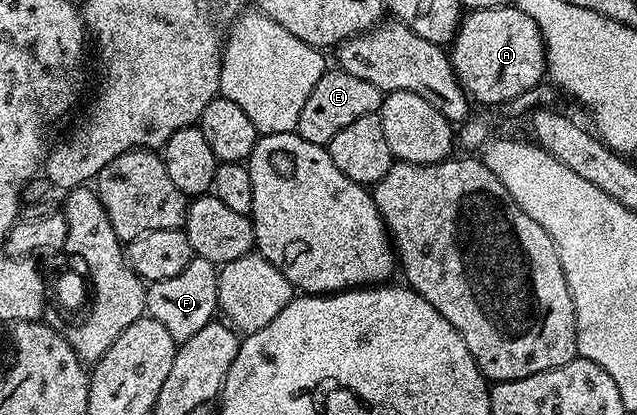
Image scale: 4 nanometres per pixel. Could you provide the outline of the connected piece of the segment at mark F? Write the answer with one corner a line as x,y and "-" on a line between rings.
194,256
172,278
153,281
146,289
146,312
168,334
172,334
175,342
181,342
192,338
204,325
209,324
215,319
219,311
218,306
218,274
219,269
212,263
208,262
202,256

